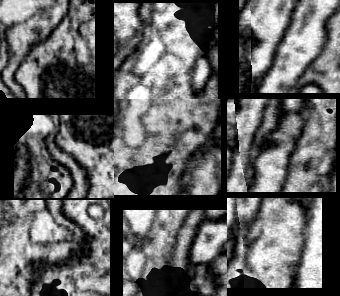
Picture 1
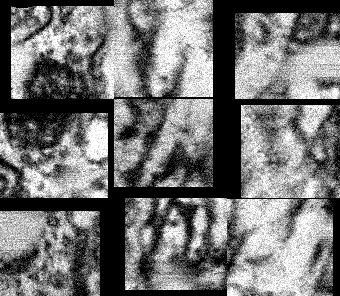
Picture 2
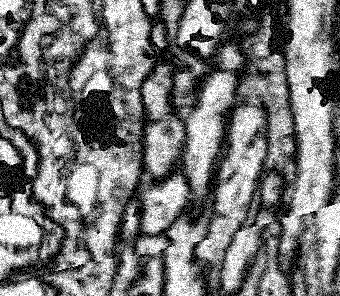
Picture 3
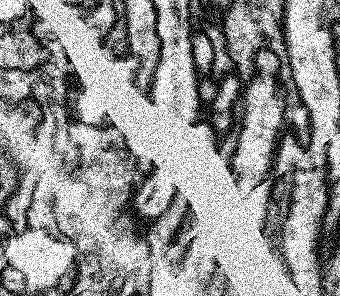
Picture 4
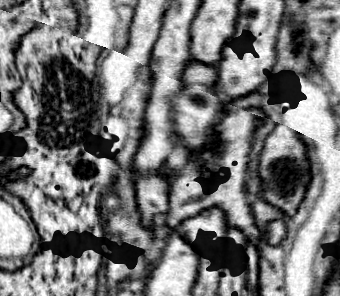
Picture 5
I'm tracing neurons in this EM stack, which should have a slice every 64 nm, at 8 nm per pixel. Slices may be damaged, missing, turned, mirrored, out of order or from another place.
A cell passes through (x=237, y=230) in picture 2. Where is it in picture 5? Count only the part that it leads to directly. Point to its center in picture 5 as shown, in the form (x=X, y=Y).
(x=276, y=232)

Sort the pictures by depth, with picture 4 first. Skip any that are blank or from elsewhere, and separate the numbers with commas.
4, 3, 1, 2, 5

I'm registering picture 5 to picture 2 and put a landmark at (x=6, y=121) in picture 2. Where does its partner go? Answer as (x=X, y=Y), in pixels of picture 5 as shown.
(x=44, y=125)

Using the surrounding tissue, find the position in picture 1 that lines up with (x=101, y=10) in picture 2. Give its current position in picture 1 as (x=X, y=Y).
(x=127, y=13)

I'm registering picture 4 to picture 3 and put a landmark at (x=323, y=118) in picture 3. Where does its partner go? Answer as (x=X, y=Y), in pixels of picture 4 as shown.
(x=333, y=101)

